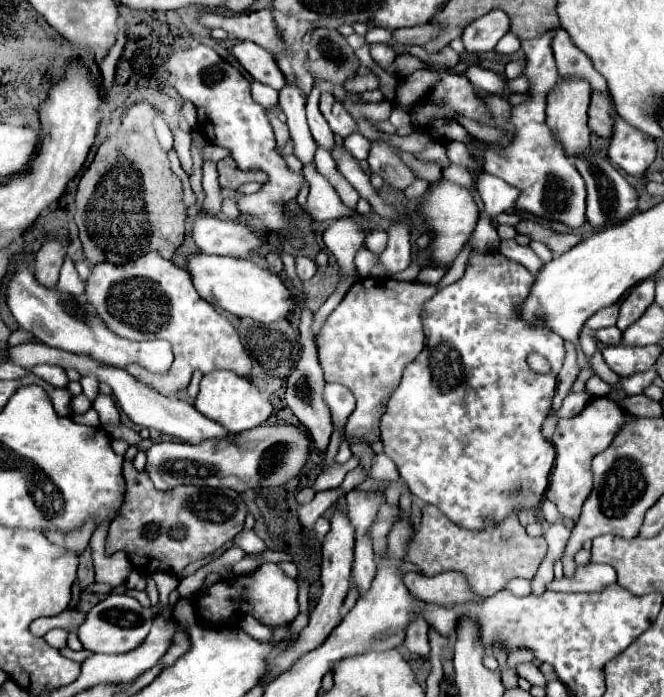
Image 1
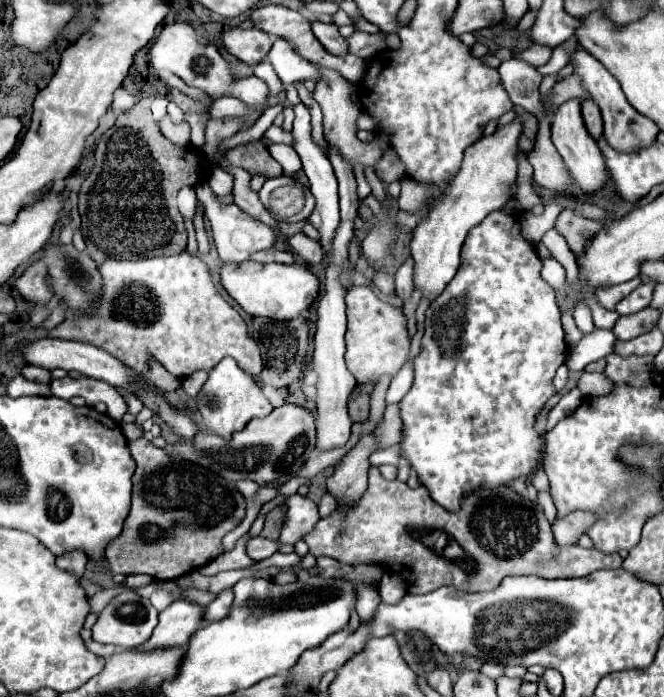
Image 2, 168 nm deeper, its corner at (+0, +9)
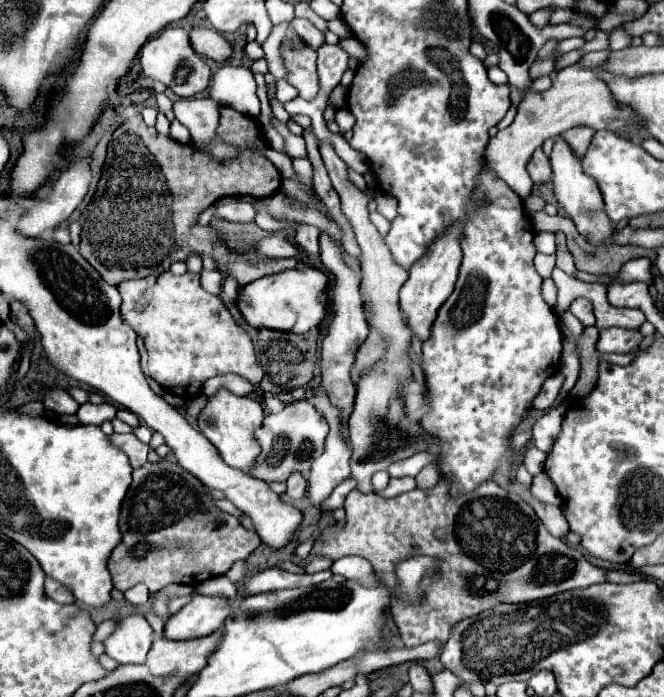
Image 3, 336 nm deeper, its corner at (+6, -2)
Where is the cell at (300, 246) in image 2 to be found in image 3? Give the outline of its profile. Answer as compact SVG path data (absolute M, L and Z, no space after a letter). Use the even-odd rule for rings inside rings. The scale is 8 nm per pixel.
M297 225L297 235L295 235L295 243L297 247L307 255L307 257L319 257L319 229L311 227L311 225Z

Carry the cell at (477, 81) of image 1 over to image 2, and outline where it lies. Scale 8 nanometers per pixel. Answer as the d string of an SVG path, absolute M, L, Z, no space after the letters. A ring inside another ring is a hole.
M511 58L499 66L499 74L515 106L525 108L535 118L547 115L545 108L541 106L541 94L539 94L539 84L543 76L537 72L535 66L531 66L525 60Z

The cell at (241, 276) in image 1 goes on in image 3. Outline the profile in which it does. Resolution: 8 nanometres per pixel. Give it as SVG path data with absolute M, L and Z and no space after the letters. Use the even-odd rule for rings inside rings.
M313 267L261 277L245 285L243 289L239 289L239 295L237 295L237 307L243 319L251 327L255 329L265 327L265 329L291 331L291 333L307 333L309 329L317 327L325 317L325 303L327 303L327 277L325 273Z

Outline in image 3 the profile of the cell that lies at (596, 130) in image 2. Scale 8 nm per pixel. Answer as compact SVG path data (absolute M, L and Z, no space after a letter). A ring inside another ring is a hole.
M573 127L569 131L565 131L561 137L571 145L571 149L575 151L577 157L583 157L585 151L589 149L589 143L593 139L593 129L591 127Z

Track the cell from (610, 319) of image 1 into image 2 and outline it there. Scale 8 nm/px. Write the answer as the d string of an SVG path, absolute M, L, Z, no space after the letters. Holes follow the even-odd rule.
M637 276L637 278L633 278L633 280L629 280L629 282L623 282L623 284L599 286L599 288L595 290L595 294L597 294L599 302L601 302L607 310L613 310L615 304L617 304L619 300L623 300L625 296L629 296L639 284L641 284L641 278Z

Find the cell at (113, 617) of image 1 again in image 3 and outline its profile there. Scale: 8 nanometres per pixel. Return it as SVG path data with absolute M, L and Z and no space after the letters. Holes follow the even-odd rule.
M127 615L117 621L115 631L103 641L105 653L117 663L145 663L145 655L153 643L153 629L143 615Z

